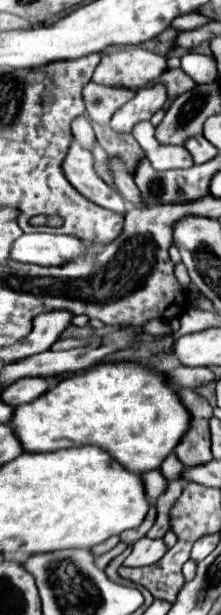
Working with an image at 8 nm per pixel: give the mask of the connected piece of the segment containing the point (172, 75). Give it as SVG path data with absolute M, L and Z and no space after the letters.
M173 68L173 70L165 70L159 78L155 78L153 82L141 86L141 88L147 88L147 86L155 86L155 84L163 84L167 88L167 102L163 106L163 110L169 108L169 104L183 92L191 90L195 86L195 82L181 70L181 68Z

